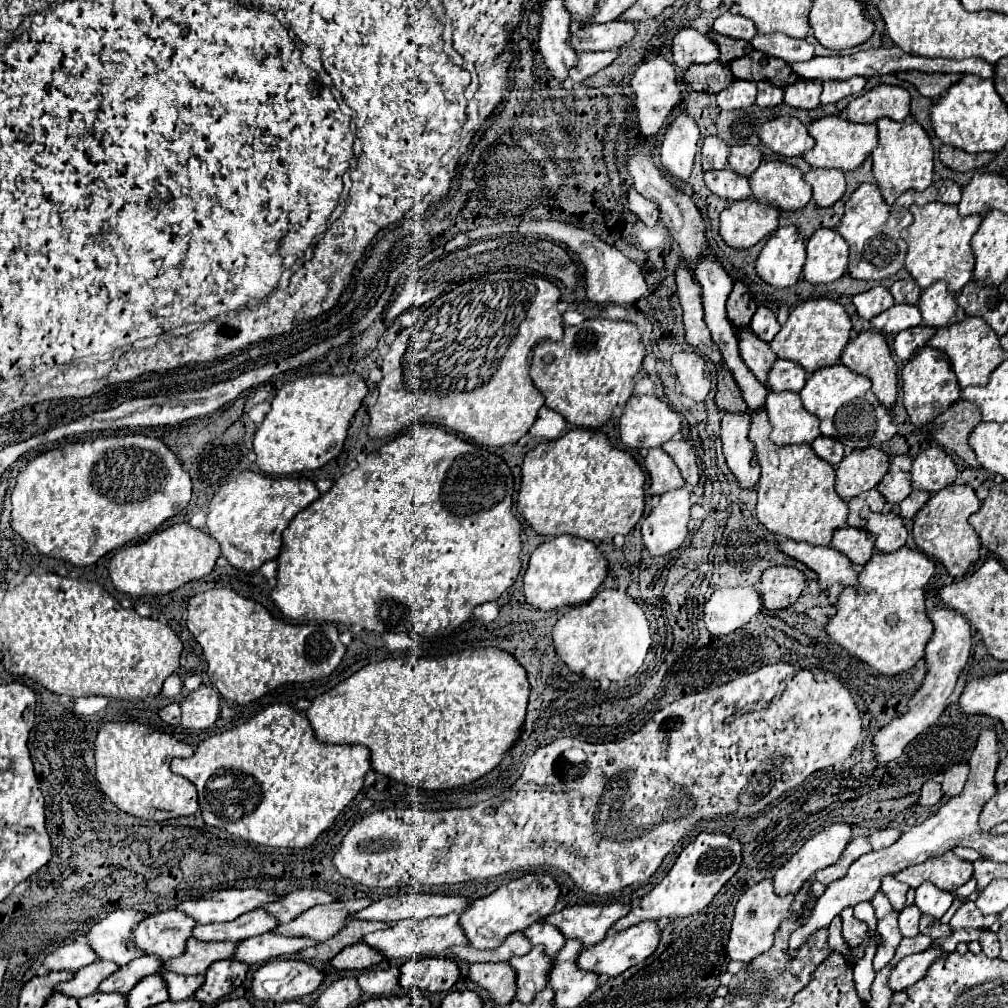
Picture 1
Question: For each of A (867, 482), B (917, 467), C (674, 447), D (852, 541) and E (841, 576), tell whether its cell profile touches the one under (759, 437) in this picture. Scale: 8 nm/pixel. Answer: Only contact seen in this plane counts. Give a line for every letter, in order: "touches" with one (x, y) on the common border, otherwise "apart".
A: touches (834, 487)
B: apart
C: apart
D: touches (833, 533)
E: touches (802, 541)

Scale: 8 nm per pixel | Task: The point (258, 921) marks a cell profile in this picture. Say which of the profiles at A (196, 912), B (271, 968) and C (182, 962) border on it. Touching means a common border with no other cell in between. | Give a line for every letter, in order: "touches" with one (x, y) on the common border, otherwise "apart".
A: touches (230, 920)
B: apart
C: touches (214, 941)

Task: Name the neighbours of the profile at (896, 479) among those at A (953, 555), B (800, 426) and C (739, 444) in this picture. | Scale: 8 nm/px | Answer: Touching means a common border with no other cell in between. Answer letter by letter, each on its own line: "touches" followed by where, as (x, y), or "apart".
A: touches (904, 498)
B: apart
C: apart

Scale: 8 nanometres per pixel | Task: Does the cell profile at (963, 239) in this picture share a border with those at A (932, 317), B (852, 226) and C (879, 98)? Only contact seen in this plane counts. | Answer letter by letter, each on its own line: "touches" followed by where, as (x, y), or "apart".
A: touches (945, 283)
B: touches (903, 238)
C: apart

